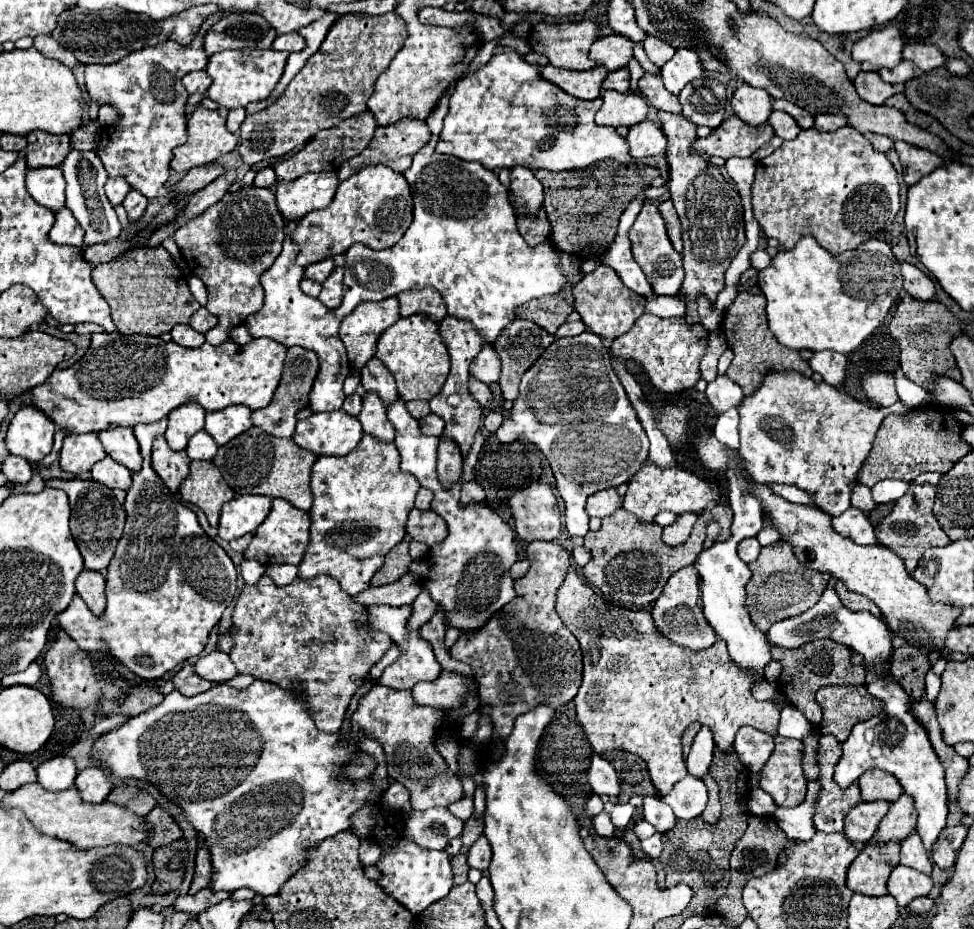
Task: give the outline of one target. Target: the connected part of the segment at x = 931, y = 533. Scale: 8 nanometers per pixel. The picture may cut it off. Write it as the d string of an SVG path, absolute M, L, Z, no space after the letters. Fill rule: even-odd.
M910 482L908 492L894 504L894 510L890 516L886 516L878 526L876 526L876 538L880 544L888 546L892 552L896 552L908 570L908 574L914 572L918 566L920 556L924 550L932 546L946 546L950 544L950 538L946 532L940 528L938 520L932 514L932 504L934 504L934 492L936 488L932 484L914 484Z

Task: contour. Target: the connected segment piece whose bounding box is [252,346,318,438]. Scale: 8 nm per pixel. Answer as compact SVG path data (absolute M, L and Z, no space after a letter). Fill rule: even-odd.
M300 346L288 348L286 360L284 360L284 372L282 372L280 384L278 384L278 390L274 392L274 398L266 408L252 412L252 424L262 428L264 432L268 432L272 436L280 436L280 438L292 436L294 428L296 428L296 412L310 406L308 396L310 396L316 374L318 374L318 356L314 352L304 350Z

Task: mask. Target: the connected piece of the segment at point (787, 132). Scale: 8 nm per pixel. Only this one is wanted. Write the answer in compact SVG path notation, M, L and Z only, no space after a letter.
M774 110L774 112L770 114L768 122L770 122L770 126L774 128L776 136L780 136L782 140L792 140L792 138L796 138L798 132L800 132L800 126L796 124L796 120L794 120L790 114L786 114L786 112Z

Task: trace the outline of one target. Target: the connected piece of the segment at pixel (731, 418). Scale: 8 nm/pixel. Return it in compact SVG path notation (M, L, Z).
M726 410L726 414L720 414L716 426L714 426L714 436L720 440L722 446L728 448L730 454L738 452L738 410Z

